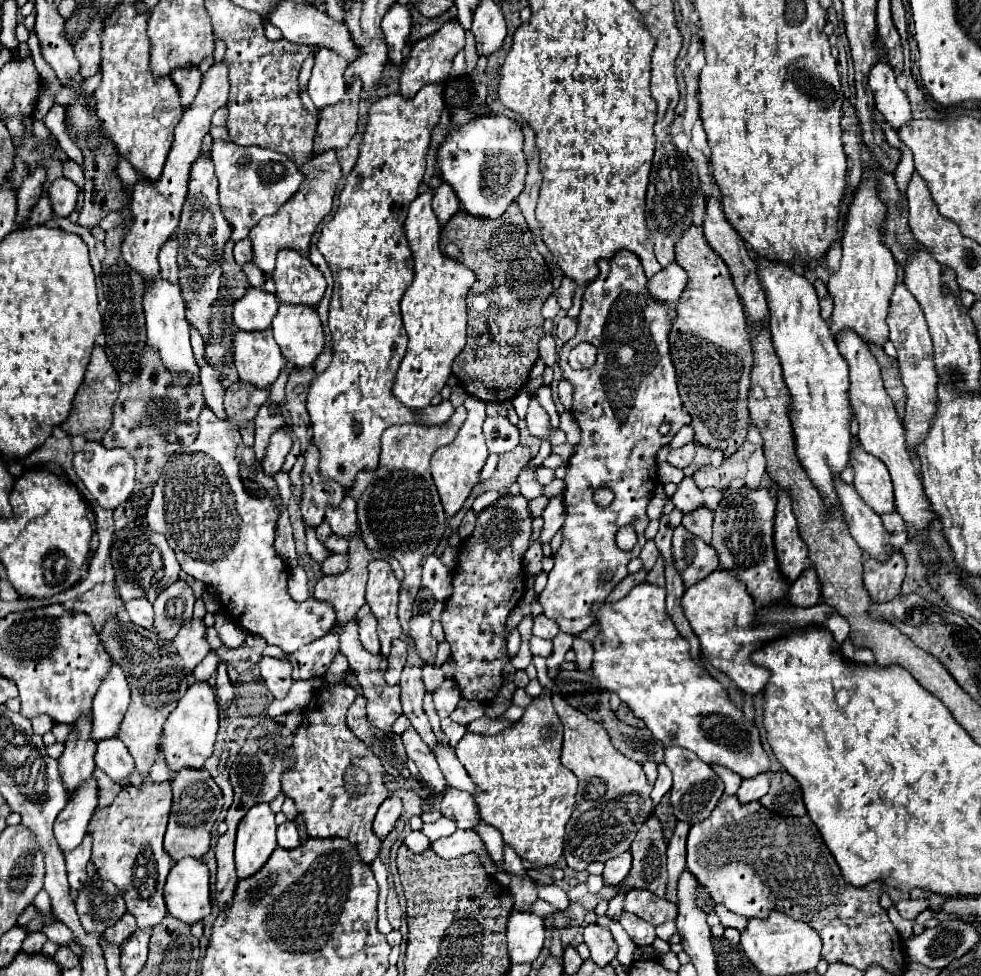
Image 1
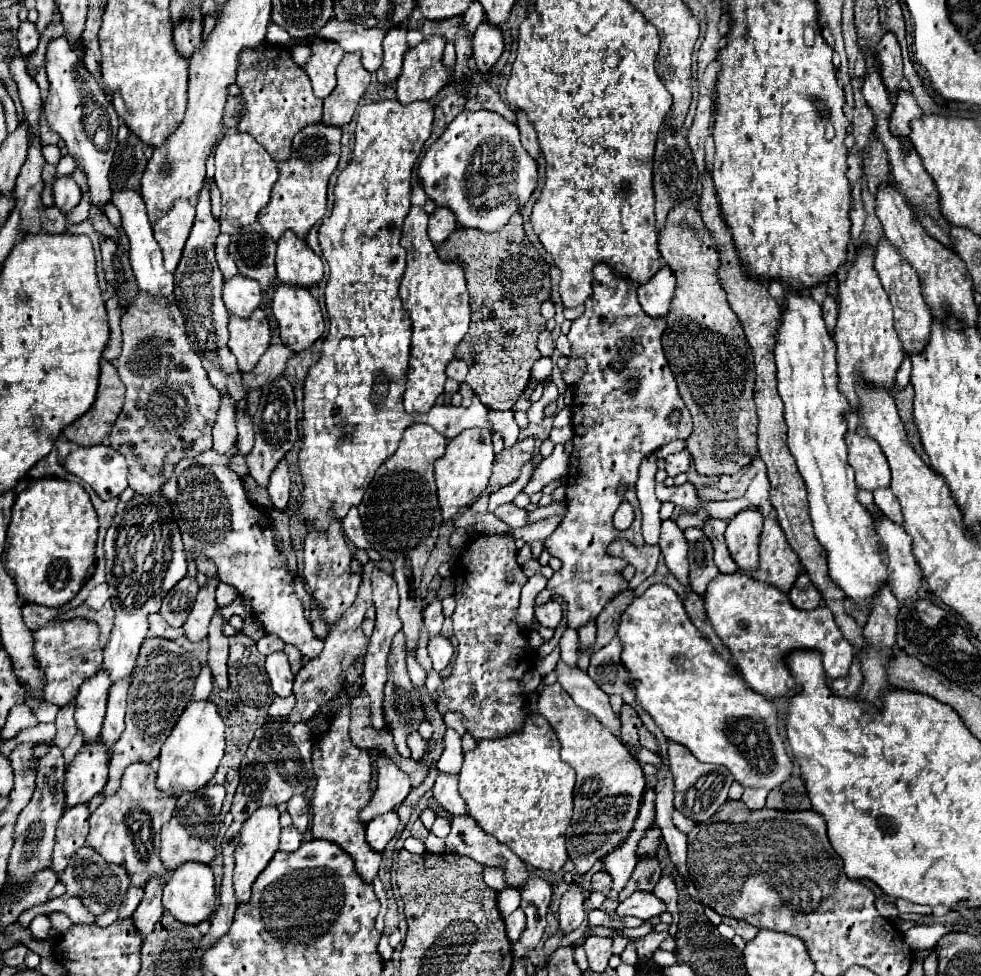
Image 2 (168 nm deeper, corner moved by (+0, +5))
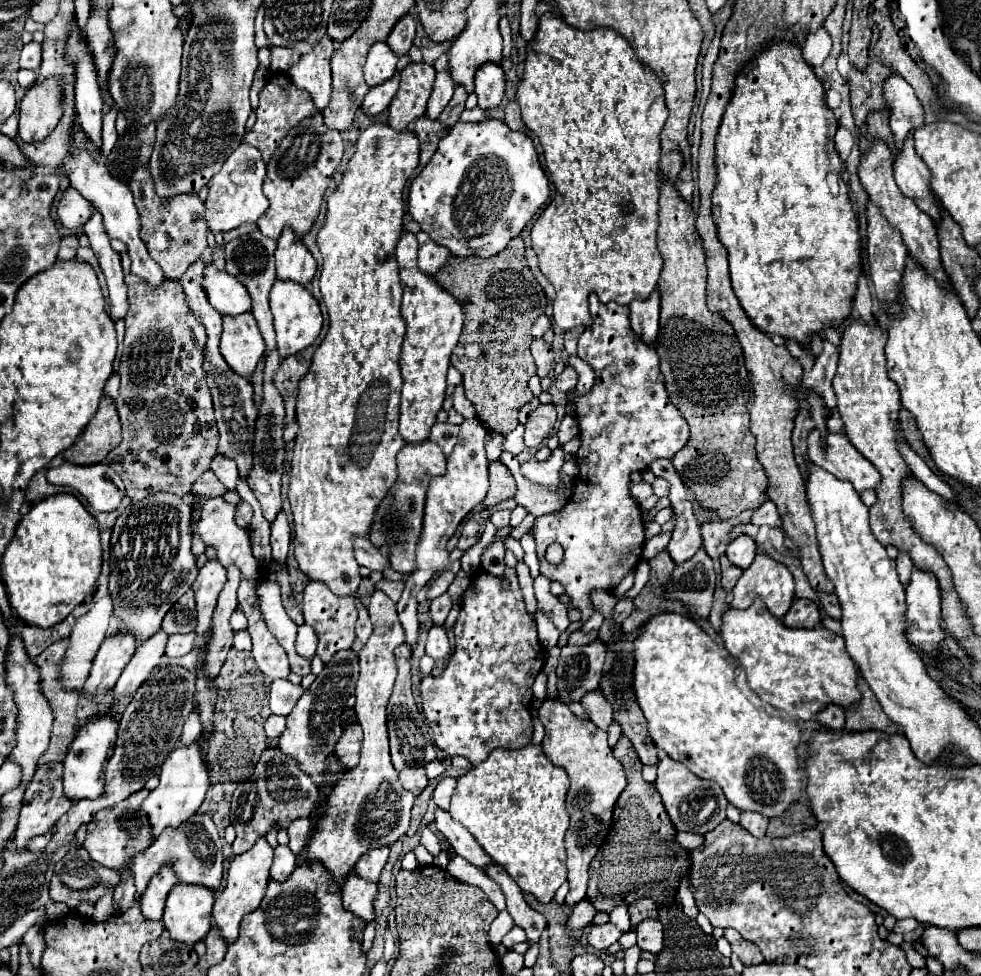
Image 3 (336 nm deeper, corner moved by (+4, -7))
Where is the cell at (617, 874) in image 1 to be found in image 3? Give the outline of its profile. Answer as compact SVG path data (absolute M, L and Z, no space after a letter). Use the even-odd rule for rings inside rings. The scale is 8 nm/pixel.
M584 900L584 902L580 902L580 904L576 904L572 908L572 914L568 918L568 926L570 928L584 928L584 926L588 926L592 922L594 914L596 914L594 906L588 904L588 900Z

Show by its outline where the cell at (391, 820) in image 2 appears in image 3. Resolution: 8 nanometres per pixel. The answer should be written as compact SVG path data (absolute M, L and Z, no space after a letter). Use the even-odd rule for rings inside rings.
M382 846L382 848L370 848L364 856L360 856L360 860L356 862L356 872L364 878L364 880L370 880L370 882L378 882L378 876L388 860L388 852L390 848L388 846Z

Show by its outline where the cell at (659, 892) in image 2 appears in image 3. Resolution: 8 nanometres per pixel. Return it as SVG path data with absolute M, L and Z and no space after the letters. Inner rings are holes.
M646 918L636 926L638 946L648 952L660 952L664 946L664 926L658 918Z

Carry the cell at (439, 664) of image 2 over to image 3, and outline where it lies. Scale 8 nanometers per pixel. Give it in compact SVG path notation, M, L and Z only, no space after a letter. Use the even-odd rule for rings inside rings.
M434 626L428 632L428 642L426 642L426 654L430 658L434 658L436 662L442 662L448 658L450 654L450 644L448 644L448 636L446 630L442 626Z

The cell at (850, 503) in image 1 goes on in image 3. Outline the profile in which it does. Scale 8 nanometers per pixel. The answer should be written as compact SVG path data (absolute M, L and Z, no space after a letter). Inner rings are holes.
M912 568L906 586L906 636L924 652L938 650L944 630L940 626L940 588L932 572Z

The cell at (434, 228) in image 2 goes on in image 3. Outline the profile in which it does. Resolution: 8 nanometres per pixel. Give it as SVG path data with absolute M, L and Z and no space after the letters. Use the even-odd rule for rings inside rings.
M418 232L416 234L420 250L418 250L418 266L422 272L426 274L436 274L438 268L448 260L448 248L436 244L426 232Z

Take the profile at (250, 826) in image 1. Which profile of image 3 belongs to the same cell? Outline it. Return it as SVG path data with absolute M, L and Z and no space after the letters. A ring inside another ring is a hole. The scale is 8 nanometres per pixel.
M260 836L256 840L256 844L236 856L228 868L228 880L226 880L226 888L224 892L216 898L214 902L214 910L212 910L212 918L214 918L214 924L220 928L224 940L228 944L232 944L232 940L236 940L238 936L238 930L240 930L240 920L254 912L258 906L260 906L260 900L266 892L266 884L270 880L270 866L272 866L272 846L266 842L264 836Z

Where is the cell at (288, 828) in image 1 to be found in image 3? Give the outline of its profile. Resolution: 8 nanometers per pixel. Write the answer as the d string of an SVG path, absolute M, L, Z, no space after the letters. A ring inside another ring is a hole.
M276 846L274 848L274 864L272 864L272 870L270 870L270 876L274 880L286 880L292 870L296 868L296 856L294 852L288 848L288 846Z

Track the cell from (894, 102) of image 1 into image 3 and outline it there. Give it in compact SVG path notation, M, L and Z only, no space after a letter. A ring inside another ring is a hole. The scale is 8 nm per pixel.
M912 132L906 136L902 150L894 158L894 180L900 192L916 202L916 206L932 216L934 222L940 220L940 212L936 208L936 198L928 188L928 168L924 160L914 150Z

